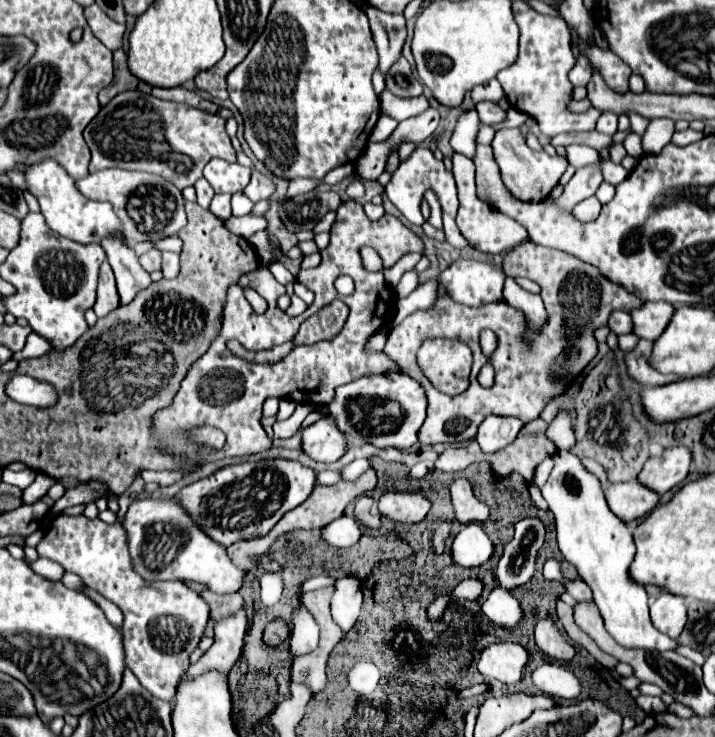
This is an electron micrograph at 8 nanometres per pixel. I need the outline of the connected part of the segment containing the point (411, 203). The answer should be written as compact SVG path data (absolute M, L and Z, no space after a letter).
M418 146L412 156L402 162L398 166L398 170L394 172L390 184L386 186L386 196L390 198L390 202L406 216L406 220L409 223L417 226L422 226L425 223L425 219L420 212L420 204L422 204L422 198L424 198L424 192L426 190L432 190L438 200L440 200L440 206L442 206L442 218L443 218L443 228L446 232L446 240L452 244L452 246L468 246L466 238L460 234L460 230L456 228L456 212L458 212L458 192L456 192L456 182L454 182L454 176L450 170L446 170L444 162L438 162L432 154L430 154L430 148L426 146Z

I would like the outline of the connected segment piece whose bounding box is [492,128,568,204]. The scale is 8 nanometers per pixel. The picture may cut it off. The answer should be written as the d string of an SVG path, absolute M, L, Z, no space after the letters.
M518 128L498 130L496 138L492 140L492 150L494 150L494 160L502 174L504 186L512 192L514 198L518 198L522 202L530 202L530 204L542 202L544 198L548 198L552 188L558 184L564 170L568 168L566 156L548 156L544 150L534 152L532 148L528 148L524 134Z

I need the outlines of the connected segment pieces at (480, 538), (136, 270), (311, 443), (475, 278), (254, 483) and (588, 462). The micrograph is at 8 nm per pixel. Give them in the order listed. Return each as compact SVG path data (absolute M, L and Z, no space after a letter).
M468 524L455 536L452 557L455 563L466 568L482 566L494 552L494 546L480 524Z
M106 240L102 248L114 270L120 302L130 304L138 292L146 290L152 284L152 278L140 266L136 252L128 244L124 244L124 240Z
M326 416L302 432L302 448L314 460L336 462L346 452L346 436L338 430L334 416Z
M454 262L450 264L442 276L440 282L446 286L448 292L452 292L452 298L466 306L480 306L488 302L502 300L502 286L506 280L506 274L494 264L494 262L480 262L488 266L474 266L472 262Z
M268 458L258 462L240 462L224 466L212 476L206 476L190 486L184 486L176 496L190 516L214 536L216 542L230 546L240 540L266 536L266 532L290 510L300 506L316 486L316 472L300 462L284 458Z
M580 458L580 462L582 462L582 464L584 464L584 468L586 468L588 472L592 472L592 474L602 482L602 484L606 484L606 482L608 482L604 468L602 468L596 460L592 460L592 458Z

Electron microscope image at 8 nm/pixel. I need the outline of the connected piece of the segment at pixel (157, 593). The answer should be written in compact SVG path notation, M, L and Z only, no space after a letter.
M82 514L56 516L38 552L42 558L50 558L64 570L78 574L86 586L106 596L122 610L128 668L152 696L172 700L182 674L190 666L190 654L196 650L210 618L210 606L202 596L182 582L166 580L148 584L138 576L128 552L128 534L122 516L118 516L114 524L104 524L100 518L88 520Z

